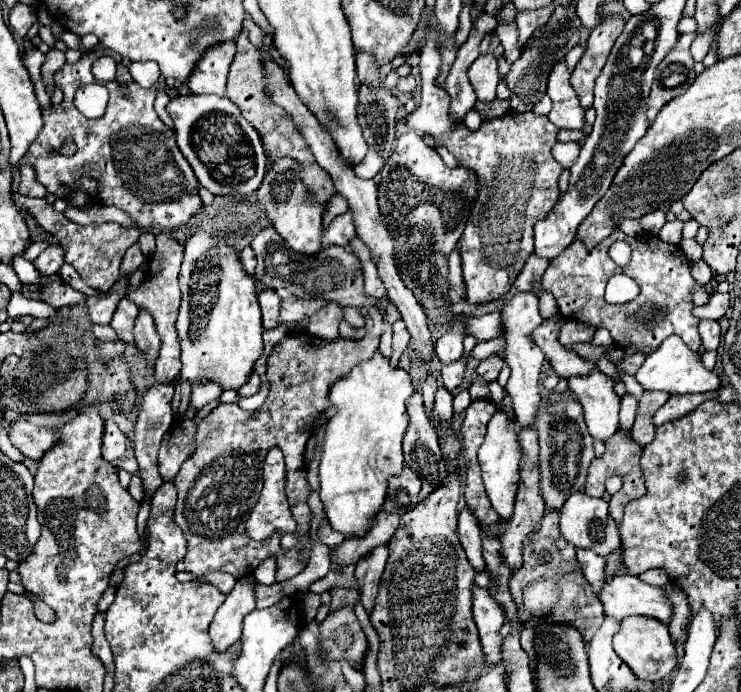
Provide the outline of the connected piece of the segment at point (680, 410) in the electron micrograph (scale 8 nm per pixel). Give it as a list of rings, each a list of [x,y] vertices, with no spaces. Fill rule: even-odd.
[[[716,391],[700,394],[672,395],[664,406],[660,406],[656,410],[652,422],[654,422],[654,426],[657,428],[662,426],[662,424],[666,424],[666,422],[670,422],[670,420],[678,420],[680,416],[690,413],[690,410],[694,410],[704,400],[716,398],[716,396]]]

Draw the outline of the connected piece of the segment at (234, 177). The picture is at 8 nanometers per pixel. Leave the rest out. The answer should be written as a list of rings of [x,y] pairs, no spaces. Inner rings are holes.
[[[178,96],[166,106],[174,120],[176,144],[190,162],[198,182],[214,196],[248,196],[260,188],[268,154],[256,128],[226,96]]]

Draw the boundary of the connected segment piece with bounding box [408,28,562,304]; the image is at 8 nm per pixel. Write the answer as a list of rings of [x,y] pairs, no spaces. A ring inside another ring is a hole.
[[[430,28],[418,64],[422,98],[408,116],[408,126],[416,132],[432,134],[436,146],[454,154],[458,166],[472,170],[480,182],[470,218],[458,240],[468,302],[480,304],[500,298],[510,290],[514,278],[534,250],[534,220],[558,200],[558,176],[562,166],[550,154],[550,148],[558,138],[558,128],[550,124],[548,116],[534,112],[508,112],[500,118],[484,120],[478,130],[466,128],[464,122],[452,122],[446,90],[434,84],[440,64],[438,34]]]

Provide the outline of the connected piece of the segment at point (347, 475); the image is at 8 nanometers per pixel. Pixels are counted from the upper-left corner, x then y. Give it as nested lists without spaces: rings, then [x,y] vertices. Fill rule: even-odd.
[[[380,350],[374,352],[372,360],[366,360],[350,370],[350,376],[338,378],[330,390],[328,400],[330,406],[336,406],[336,414],[328,418],[324,426],[322,438],[322,456],[320,456],[320,498],[326,504],[326,516],[330,526],[342,532],[346,538],[362,536],[370,524],[372,516],[382,510],[386,484],[392,474],[402,472],[404,456],[402,456],[402,436],[408,428],[408,412],[406,400],[414,394],[412,378],[404,368],[392,368],[390,360],[382,356]]]

